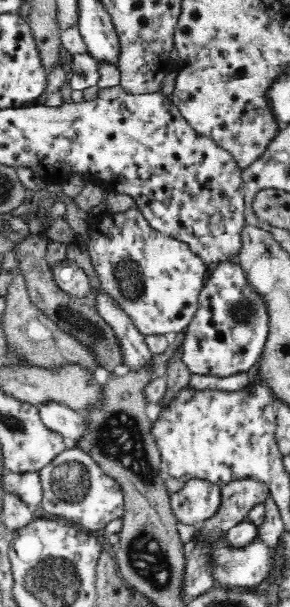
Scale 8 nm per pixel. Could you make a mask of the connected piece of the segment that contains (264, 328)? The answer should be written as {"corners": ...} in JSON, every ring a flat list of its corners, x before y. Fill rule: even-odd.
{"corners":[[224,260,209,267,206,282,198,295,197,309,188,323,188,337,185,338,181,351,181,361,191,374,212,375,228,378,232,375,243,374,257,365,264,354,265,346,271,327,268,302,264,296,250,283,246,269,241,264]]}

